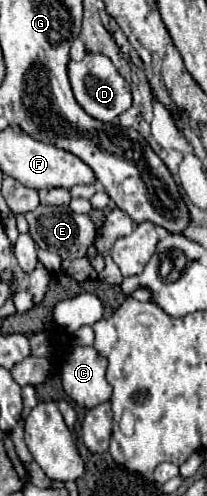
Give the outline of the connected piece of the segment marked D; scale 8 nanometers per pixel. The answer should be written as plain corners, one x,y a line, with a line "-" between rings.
85,52
83,60
79,60
79,62
69,60
67,70
69,70
69,82
73,86
73,94
75,94
77,102
79,102
79,106
89,116
93,116
93,118
97,118
101,122
111,122
131,106
129,84
117,72
117,68
113,66
113,62
107,56

